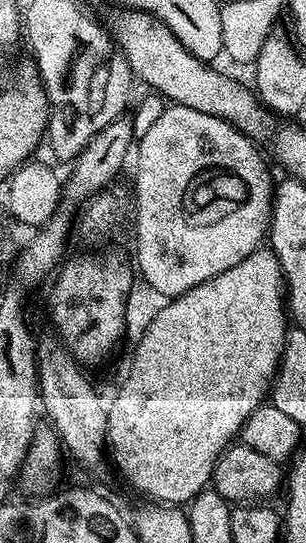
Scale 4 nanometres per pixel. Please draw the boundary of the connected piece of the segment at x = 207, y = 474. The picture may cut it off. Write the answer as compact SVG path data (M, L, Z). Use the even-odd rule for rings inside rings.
M259 249L248 257L244 257L244 261L240 261L240 265L236 265L232 269L224 269L224 273L188 289L183 295L173 296L167 303L170 304L159 309L158 316L147 325L146 332L139 337L138 344L134 347L134 356L130 359L130 372L127 373L126 380L119 385L114 400L112 398L109 400L106 412L108 417L106 441L109 458L114 458L119 473L140 494L146 495L142 497L163 505L186 505L201 491L206 490L208 484L213 480L214 466L222 452L239 438L246 418L271 394L274 376L278 373L282 361L282 350L288 334L288 326L286 327L288 303L284 298L282 264L278 262L278 257L273 250Z

